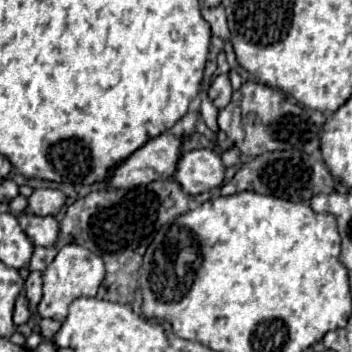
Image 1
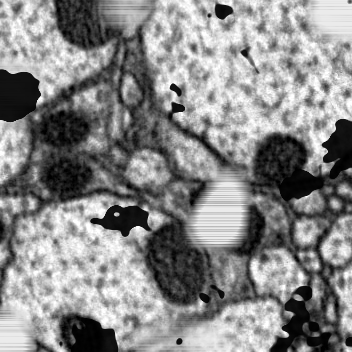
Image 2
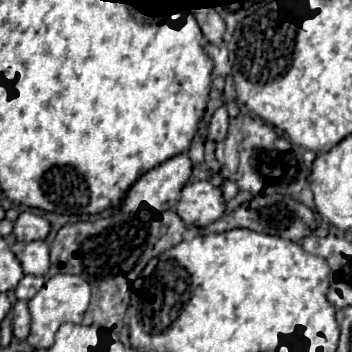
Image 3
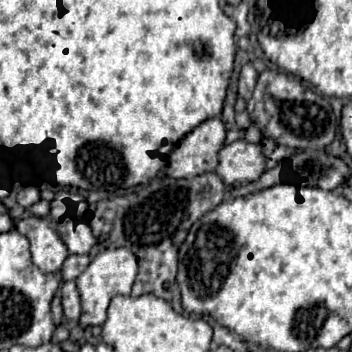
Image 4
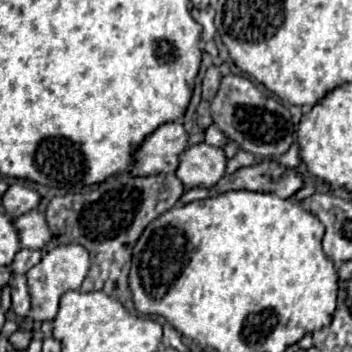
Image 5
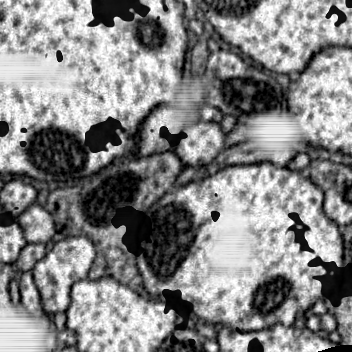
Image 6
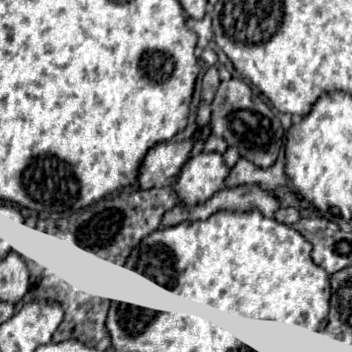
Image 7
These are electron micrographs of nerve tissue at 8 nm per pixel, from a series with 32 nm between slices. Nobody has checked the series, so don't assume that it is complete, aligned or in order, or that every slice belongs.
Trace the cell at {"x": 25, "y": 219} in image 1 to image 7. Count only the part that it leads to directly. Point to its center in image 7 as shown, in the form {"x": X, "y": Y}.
{"x": 10, "y": 280}

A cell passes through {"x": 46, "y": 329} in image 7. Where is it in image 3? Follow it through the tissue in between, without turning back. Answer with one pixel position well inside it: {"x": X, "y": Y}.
{"x": 63, "y": 298}

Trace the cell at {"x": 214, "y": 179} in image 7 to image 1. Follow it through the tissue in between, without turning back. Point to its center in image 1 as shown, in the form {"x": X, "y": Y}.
{"x": 199, "y": 171}

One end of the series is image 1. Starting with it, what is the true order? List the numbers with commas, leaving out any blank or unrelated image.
1, 2, 3, 4, 5, 6, 7

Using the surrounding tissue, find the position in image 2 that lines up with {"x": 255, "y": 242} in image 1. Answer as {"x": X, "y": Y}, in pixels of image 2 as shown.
{"x": 96, "y": 242}

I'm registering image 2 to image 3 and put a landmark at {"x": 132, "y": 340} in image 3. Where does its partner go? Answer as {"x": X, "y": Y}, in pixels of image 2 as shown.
{"x": 203, "y": 308}

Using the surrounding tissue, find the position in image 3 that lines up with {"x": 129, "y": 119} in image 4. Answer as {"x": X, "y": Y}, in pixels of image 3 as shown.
{"x": 99, "y": 147}

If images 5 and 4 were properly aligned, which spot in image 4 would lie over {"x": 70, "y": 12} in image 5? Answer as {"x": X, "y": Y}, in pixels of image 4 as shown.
{"x": 103, "y": 16}

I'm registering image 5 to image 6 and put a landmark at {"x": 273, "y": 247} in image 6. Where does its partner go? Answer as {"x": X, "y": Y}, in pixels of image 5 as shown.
{"x": 267, "y": 275}

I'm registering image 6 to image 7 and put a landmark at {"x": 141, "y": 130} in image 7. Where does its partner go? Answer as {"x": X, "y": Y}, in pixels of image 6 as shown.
{"x": 142, "y": 93}

